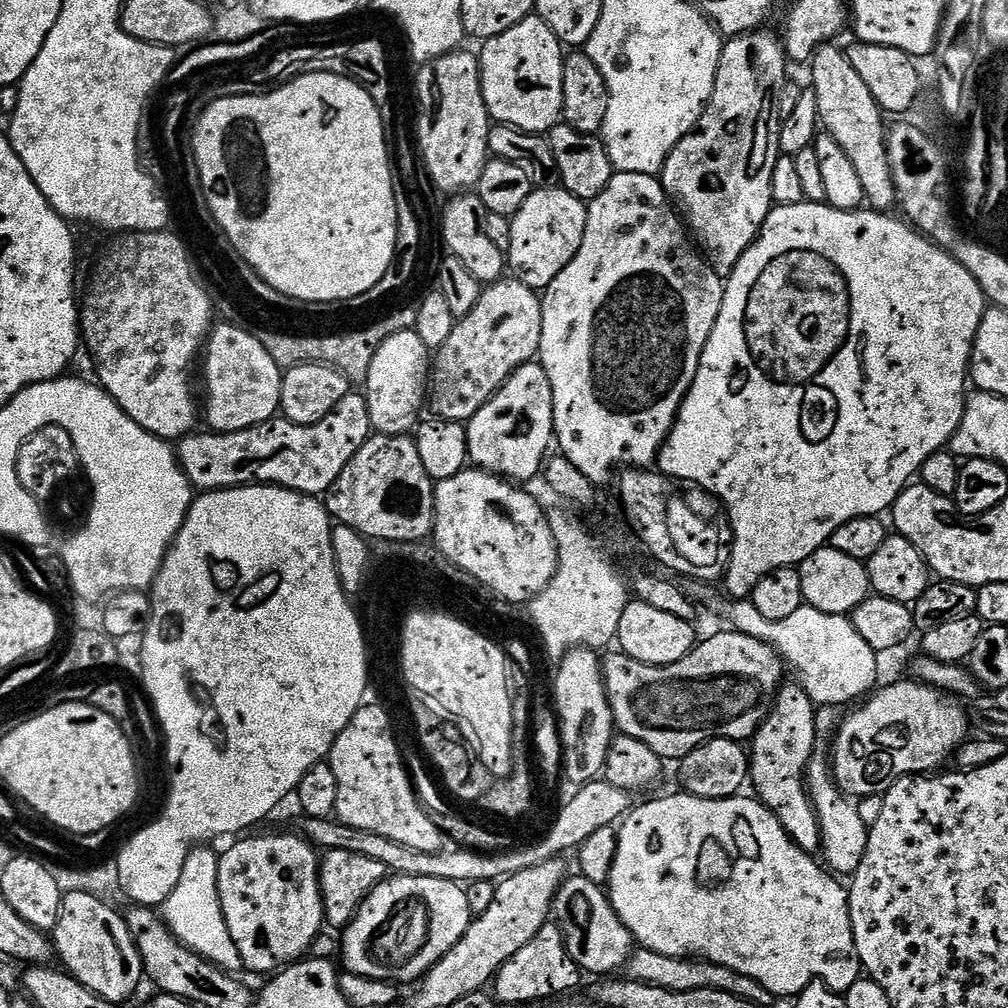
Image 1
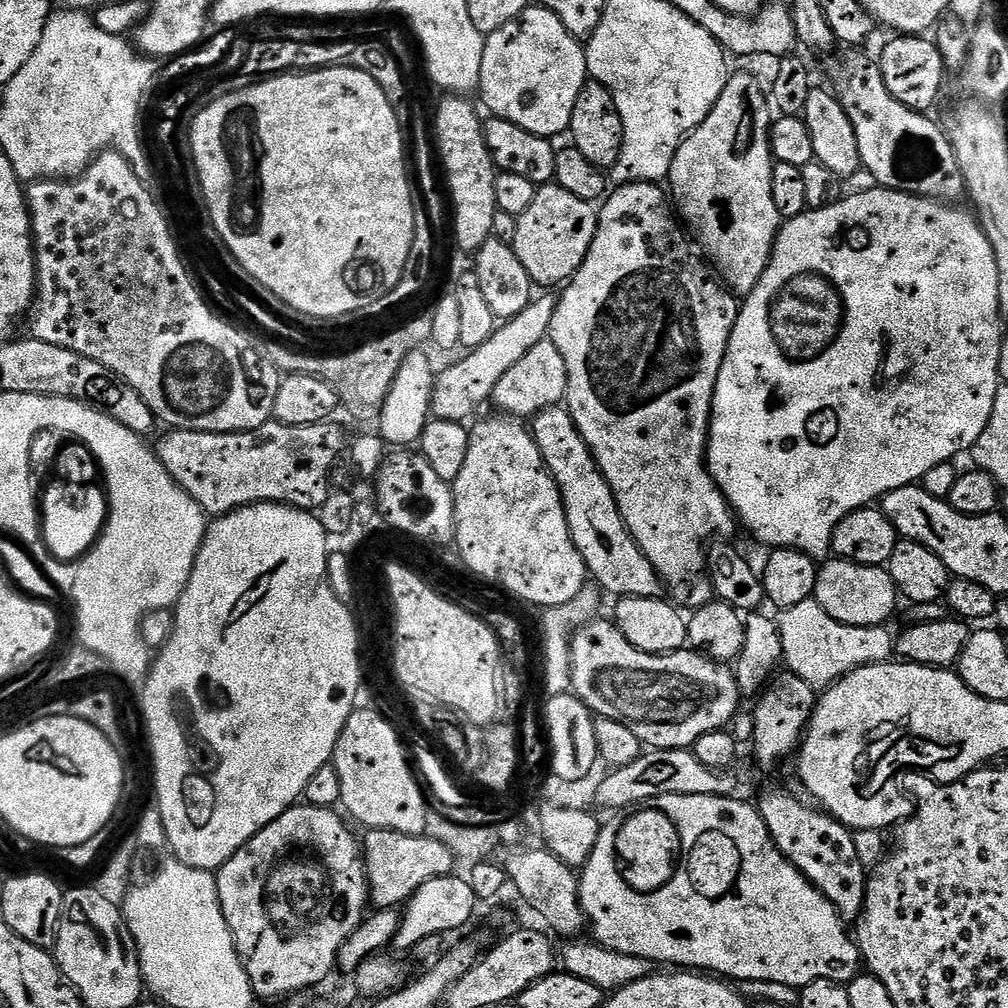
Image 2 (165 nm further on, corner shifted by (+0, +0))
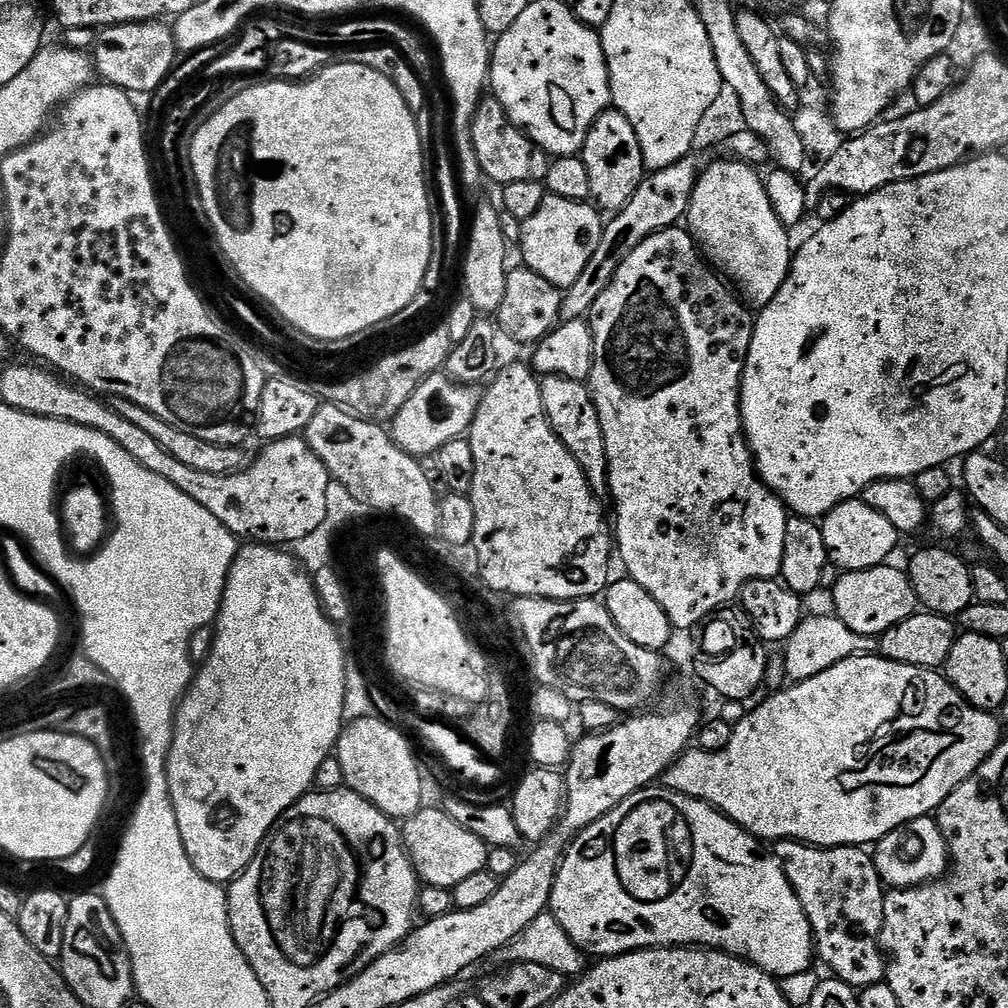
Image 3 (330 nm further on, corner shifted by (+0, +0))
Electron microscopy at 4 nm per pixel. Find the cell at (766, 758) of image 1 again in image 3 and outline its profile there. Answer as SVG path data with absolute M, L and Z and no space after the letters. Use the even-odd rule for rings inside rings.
M777 840L774 844L774 854L780 859L786 878L798 894L802 910L806 910L806 918L812 927L815 955L824 959L825 966L832 971L829 973L835 979L857 990L885 983L886 980L886 956L878 939L884 921L886 885L880 879L875 859L864 852L867 851L860 846L816 848L798 840Z

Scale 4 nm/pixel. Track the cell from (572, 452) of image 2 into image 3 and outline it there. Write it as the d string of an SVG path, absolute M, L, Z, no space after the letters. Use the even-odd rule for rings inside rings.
M546 376L541 379L540 389L542 390L542 406L546 410L546 418L554 430L554 434L558 434L558 438L564 443L566 450L570 450L570 454L574 454L574 458L578 458L582 470L588 476L592 491L597 494L607 493L608 459L606 458L606 438L602 434L602 422L598 418L596 403L592 400L591 388L583 380L571 380L565 376Z

